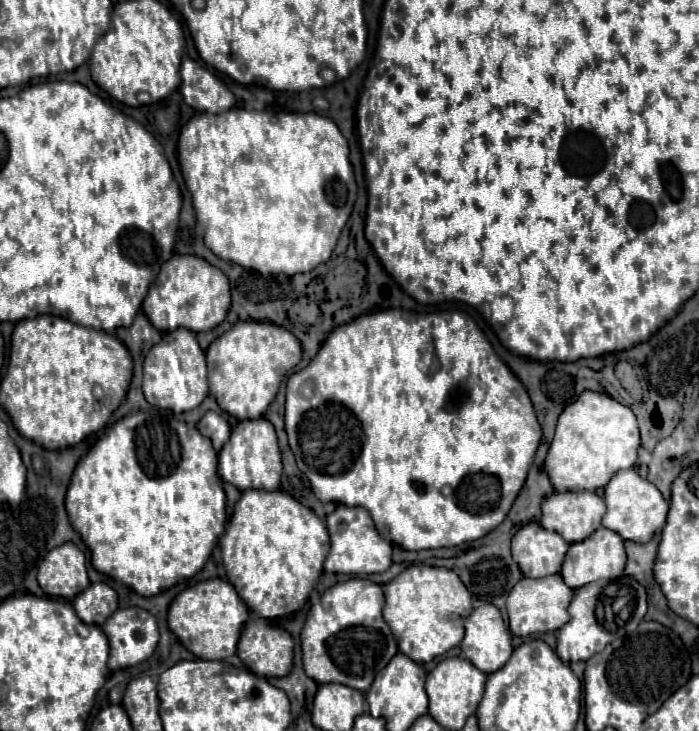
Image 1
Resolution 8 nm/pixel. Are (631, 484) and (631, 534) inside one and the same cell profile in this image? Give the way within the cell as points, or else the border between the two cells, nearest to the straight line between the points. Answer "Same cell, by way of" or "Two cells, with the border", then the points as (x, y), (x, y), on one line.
Same cell, by way of (633, 533)

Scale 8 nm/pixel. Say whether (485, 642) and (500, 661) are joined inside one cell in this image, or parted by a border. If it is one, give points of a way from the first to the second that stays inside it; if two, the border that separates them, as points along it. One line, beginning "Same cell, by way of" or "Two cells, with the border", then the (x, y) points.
Same cell, by way of (499, 661)

